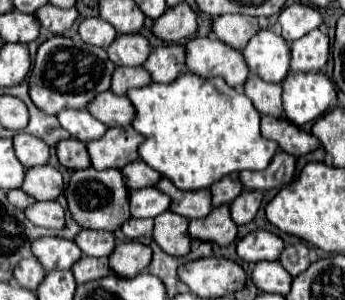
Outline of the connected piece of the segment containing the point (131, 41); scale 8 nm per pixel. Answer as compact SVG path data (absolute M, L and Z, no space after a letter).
M120 34L106 52L116 66L142 66L150 54L150 48L142 34Z

